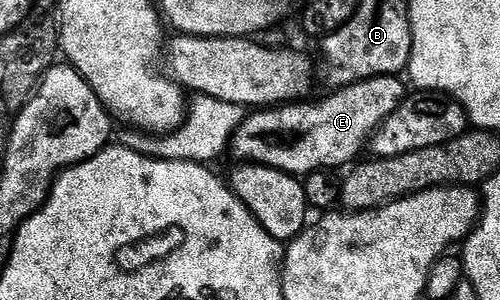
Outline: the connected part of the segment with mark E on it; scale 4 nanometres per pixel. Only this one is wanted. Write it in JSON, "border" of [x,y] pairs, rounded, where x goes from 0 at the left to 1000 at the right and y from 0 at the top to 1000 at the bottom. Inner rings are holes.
{"border":[[[746,253],[740,267],[722,267],[716,280],[698,280],[694,293],[662,303],[658,310],[662,320],[652,320],[646,333],[632,337],[630,347],[580,340],[570,353],[542,353],[530,367],[510,370],[506,380],[494,383],[486,397],[484,417],[472,433],[464,470],[464,510],[468,507],[470,537],[558,560],[562,573],[576,573],[598,593],[642,560],[682,563],[682,547],[698,550],[722,523],[716,517],[722,513],[724,493],[728,507],[748,437],[812,330],[816,297],[800,270],[796,253]]]}

